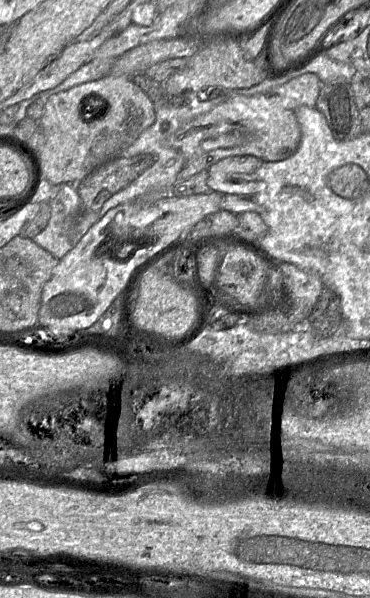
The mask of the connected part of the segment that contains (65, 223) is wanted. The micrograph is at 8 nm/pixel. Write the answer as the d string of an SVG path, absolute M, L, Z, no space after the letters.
M60 185L60 191L49 201L51 217L48 225L32 239L57 259L73 249L100 219L99 212L85 209L76 185Z

